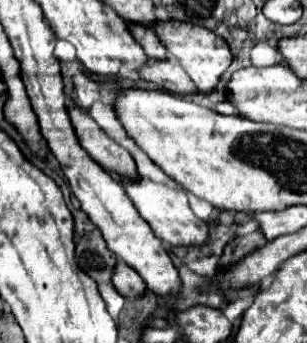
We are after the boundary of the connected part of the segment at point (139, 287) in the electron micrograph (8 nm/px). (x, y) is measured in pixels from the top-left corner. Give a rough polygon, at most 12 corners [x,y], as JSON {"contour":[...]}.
{"contour":[[117,261],[111,281],[123,297],[145,291],[141,275]]}

